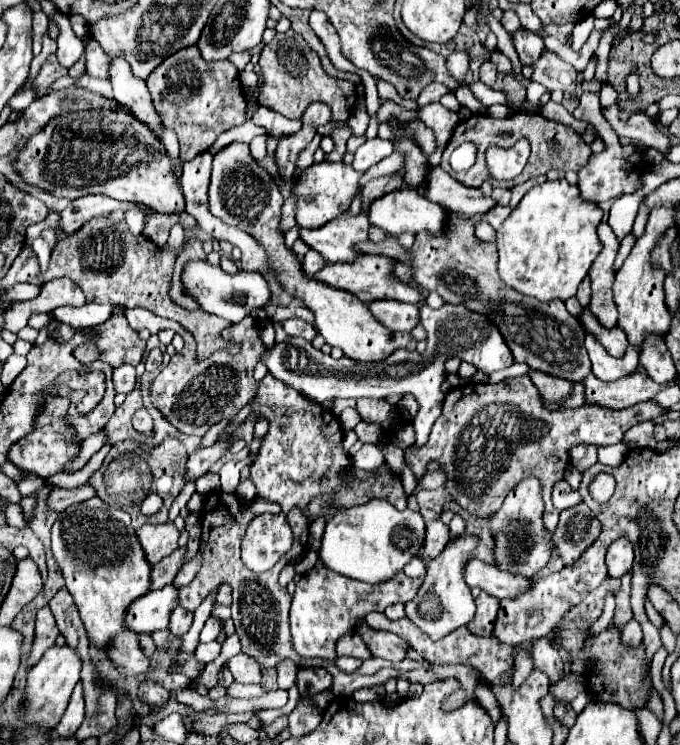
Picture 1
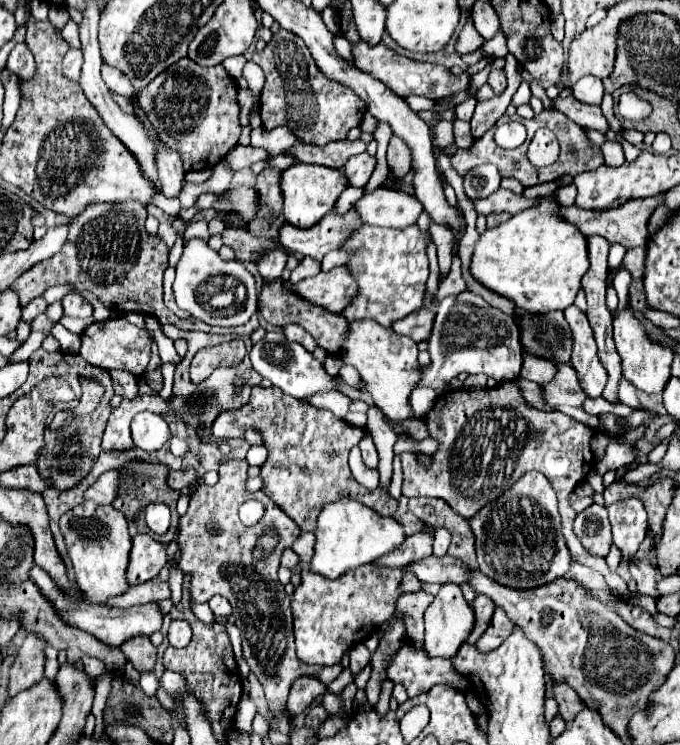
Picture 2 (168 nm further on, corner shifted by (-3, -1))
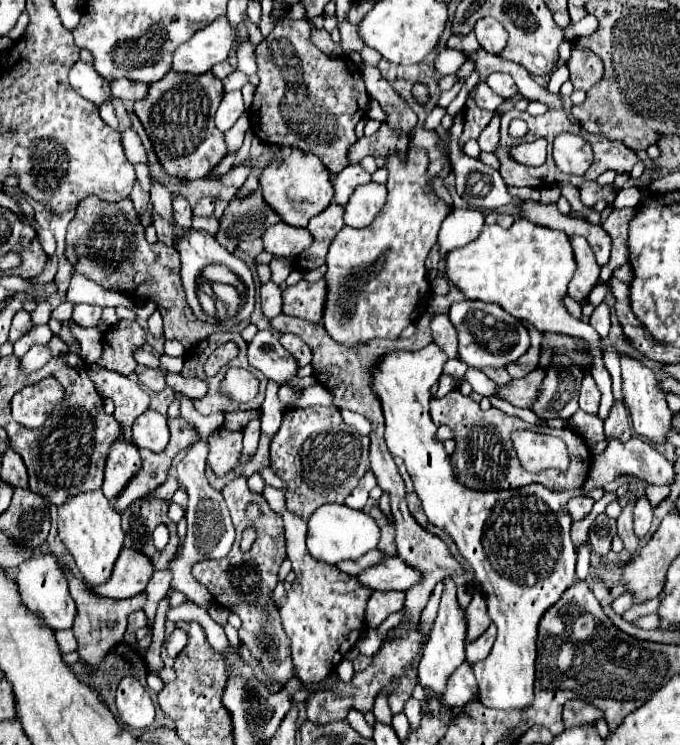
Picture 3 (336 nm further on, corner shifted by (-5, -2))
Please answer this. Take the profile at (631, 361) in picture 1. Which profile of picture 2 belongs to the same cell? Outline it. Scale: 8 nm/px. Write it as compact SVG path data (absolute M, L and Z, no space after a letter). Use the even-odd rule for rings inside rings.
M575 305L565 309L565 317L567 317L573 337L575 337L571 365L579 373L583 391L587 391L589 397L595 399L601 395L603 387L607 385L609 375L598 358L593 330L587 321L587 315L581 309L577 309Z

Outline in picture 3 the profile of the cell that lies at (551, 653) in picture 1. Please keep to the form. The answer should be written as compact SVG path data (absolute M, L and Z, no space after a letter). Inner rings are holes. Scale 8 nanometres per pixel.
M573 700L573 702L567 702L565 708L563 708L565 728L581 726L581 724L595 724L601 718L603 718L603 712L599 708L595 708L595 706L591 706L589 702Z

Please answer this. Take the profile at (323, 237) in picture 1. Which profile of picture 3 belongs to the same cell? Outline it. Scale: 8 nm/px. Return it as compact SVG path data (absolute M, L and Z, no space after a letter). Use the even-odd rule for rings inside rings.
M279 222L271 226L263 234L263 248L265 252L287 258L287 256L297 256L301 250L305 250L311 242L311 234L307 228L293 228L285 226L285 222Z

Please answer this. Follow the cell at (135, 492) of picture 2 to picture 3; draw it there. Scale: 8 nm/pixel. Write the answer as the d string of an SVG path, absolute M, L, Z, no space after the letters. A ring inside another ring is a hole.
M145 498L133 502L123 514L123 530L125 530L125 548L133 548L141 554L145 554L155 570L165 570L169 564L169 558L173 558L175 548L179 544L177 536L177 524L169 520L167 516L169 504L165 500L161 502L145 502ZM165 524L169 528L169 544L163 552L157 552L153 546L153 530Z

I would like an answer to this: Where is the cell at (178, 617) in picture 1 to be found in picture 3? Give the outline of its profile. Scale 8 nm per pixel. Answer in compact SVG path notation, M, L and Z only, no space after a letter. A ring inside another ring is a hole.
M175 628L175 630L171 632L171 636L167 638L167 642L165 642L167 656L169 656L169 658L175 658L175 654L185 648L185 642L187 642L187 634L185 634L181 628Z

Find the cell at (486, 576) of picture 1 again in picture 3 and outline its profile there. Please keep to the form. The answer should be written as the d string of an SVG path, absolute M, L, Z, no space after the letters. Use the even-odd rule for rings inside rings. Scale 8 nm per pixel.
M397 556L383 558L375 566L369 566L367 570L359 572L357 576L359 584L377 592L387 592L387 590L409 590L415 582L419 582L419 574L405 566Z

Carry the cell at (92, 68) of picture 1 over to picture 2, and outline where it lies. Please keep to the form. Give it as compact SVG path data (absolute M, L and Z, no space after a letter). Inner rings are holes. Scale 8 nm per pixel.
M103 65L103 69L101 69L101 73L103 73L103 81L105 81L105 85L113 91L113 93L119 93L119 95L123 95L123 97L131 97L135 91L133 91L133 87L131 87L131 83L127 81L127 75L123 75L123 73L119 73L119 69L115 69L115 67L111 67L111 65Z

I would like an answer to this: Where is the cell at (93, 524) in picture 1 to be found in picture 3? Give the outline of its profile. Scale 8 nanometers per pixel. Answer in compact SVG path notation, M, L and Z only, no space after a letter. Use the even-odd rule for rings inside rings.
M101 490L93 492L81 492L77 496L71 496L57 508L57 524L59 524L59 536L67 550L71 552L79 572L83 574L83 580L89 584L101 584L105 578L109 578L113 562L117 560L117 554L123 548L123 530L121 530L121 516L111 508L111 502L103 496Z

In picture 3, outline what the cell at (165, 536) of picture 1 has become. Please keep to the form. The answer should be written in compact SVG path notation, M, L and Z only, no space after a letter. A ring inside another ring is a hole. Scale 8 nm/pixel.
M121 550L111 576L107 582L93 586L87 584L93 594L103 596L103 598L113 598L113 600L125 600L141 594L145 586L149 584L153 574L153 566L149 566L149 558L141 558L135 550Z

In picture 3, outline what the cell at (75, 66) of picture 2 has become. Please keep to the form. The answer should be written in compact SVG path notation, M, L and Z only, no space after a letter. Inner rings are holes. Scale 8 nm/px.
M77 62L73 66L73 70L69 72L69 84L73 86L73 90L91 100L97 108L101 108L105 102L113 100L113 94L111 94L111 88L109 88L109 82L103 80L91 64L87 62Z

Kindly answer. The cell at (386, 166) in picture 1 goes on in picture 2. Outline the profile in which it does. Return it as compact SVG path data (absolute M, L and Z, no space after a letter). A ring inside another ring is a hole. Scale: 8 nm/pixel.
M349 185L349 187L341 193L341 197L339 197L339 201L337 201L337 211L339 211L339 213L345 213L351 205L355 205L355 203L359 201L359 197L363 197L363 187L353 187L353 185Z

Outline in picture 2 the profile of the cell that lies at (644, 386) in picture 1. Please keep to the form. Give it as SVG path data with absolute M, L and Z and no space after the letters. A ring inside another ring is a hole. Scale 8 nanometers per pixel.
M557 365L555 381L543 387L543 391L545 391L545 401L551 407L559 407L559 405L583 407L583 403L589 399L589 395L581 389L577 371L571 365Z

